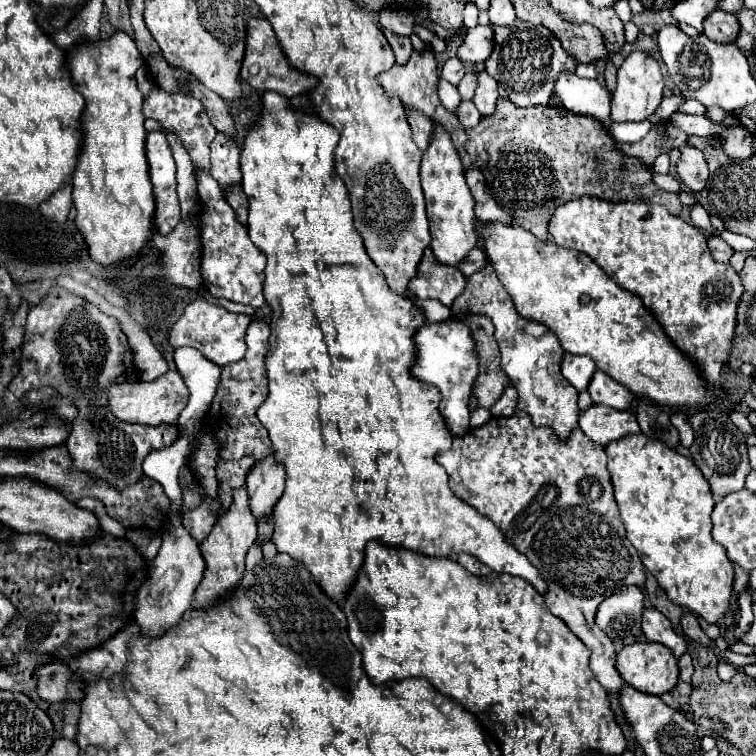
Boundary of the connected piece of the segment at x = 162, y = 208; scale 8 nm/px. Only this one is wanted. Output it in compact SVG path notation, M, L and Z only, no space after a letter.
M150 131L146 135L146 157L148 157L148 173L154 183L156 195L156 229L162 235L168 235L176 223L180 221L180 203L176 193L176 163L166 143L166 135L162 131Z

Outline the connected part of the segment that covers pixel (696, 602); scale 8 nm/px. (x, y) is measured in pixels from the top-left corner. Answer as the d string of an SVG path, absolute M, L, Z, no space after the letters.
M632 433L618 441L610 441L606 447L608 455L608 471L614 485L614 497L626 525L626 537L638 549L642 565L654 573L660 587L666 591L668 599L676 605L682 605L702 619L716 623L722 619L730 607L730 599L734 595L734 567L728 561L724 547L712 539L712 521L710 513L714 509L714 499L708 481L696 469L690 457L676 453L666 443L646 437L644 433Z

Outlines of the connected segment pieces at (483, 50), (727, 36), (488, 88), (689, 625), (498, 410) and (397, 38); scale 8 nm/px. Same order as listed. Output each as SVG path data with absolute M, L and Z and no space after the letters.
M476 25L474 29L468 29L464 43L458 49L458 57L462 61L478 63L486 61L494 47L494 27L492 25Z
M716 11L704 21L704 35L716 43L734 43L740 33L740 23L734 13Z
M480 71L478 73L478 87L476 87L476 95L474 95L474 105L478 107L478 111L486 117L494 113L496 107L496 99L498 99L498 83L486 73Z
M684 613L680 623L682 623L684 633L686 633L692 641L698 641L698 643L702 643L702 645L710 645L710 639L706 637L706 633L702 633L696 615L692 615L692 613Z
M508 385L502 393L502 397L492 405L492 415L494 417L510 417L516 411L516 403L518 403L518 391Z
M382 29L382 33L386 35L386 39L388 39L388 43L390 43L392 51L394 51L394 55L396 55L396 63L404 65L404 61L408 61L410 53L412 53L410 37L402 37L402 35L396 35L396 33L386 31L386 29Z

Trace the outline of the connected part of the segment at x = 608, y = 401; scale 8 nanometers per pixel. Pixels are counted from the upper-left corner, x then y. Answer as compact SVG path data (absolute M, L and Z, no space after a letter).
M600 371L594 373L594 377L588 385L588 391L590 391L594 403L608 405L614 409L628 409L634 399L634 393L628 387L620 385L618 381L612 381L612 377L608 377Z

